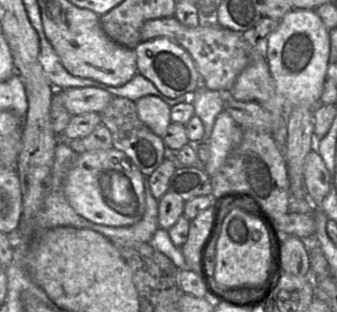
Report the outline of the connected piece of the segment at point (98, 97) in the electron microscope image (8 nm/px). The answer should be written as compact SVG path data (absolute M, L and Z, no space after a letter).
M95 87L66 88L60 90L63 101L71 116L102 112L115 97L106 90Z

